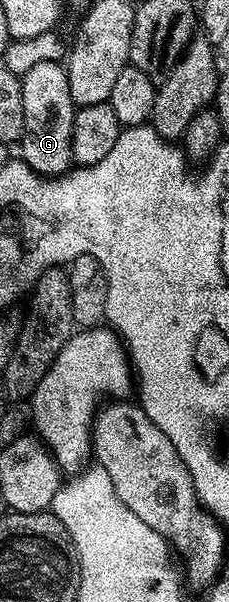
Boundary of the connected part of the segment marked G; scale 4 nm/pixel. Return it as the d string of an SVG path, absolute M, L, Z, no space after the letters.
M59 61L39 63L23 74L23 123L25 130L19 142L20 160L26 161L41 177L60 177L69 172L73 159L73 115L75 106L71 87L67 87L65 65Z

